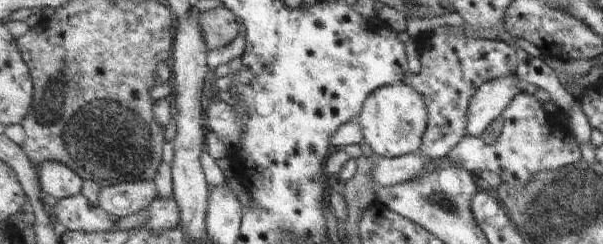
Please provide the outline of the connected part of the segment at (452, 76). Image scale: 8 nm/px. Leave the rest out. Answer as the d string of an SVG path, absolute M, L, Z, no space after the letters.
M436 27L433 31L417 35L421 71L418 75L410 73L408 84L425 98L429 110L429 129L422 139L420 151L436 160L442 160L464 137L467 137L468 105L479 87L514 75L519 63L516 51L500 40L473 39L468 35L456 35L448 27Z

